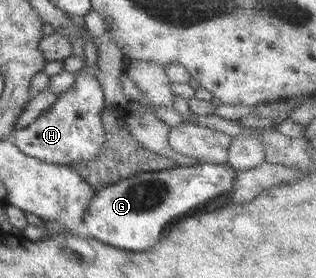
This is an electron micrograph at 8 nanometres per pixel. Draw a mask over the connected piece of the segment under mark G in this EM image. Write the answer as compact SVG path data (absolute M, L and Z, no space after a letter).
M197 163L160 171L147 171L95 189L81 220L81 233L103 244L131 252L156 246L165 226L191 208L209 202L233 188L236 171L229 165Z

